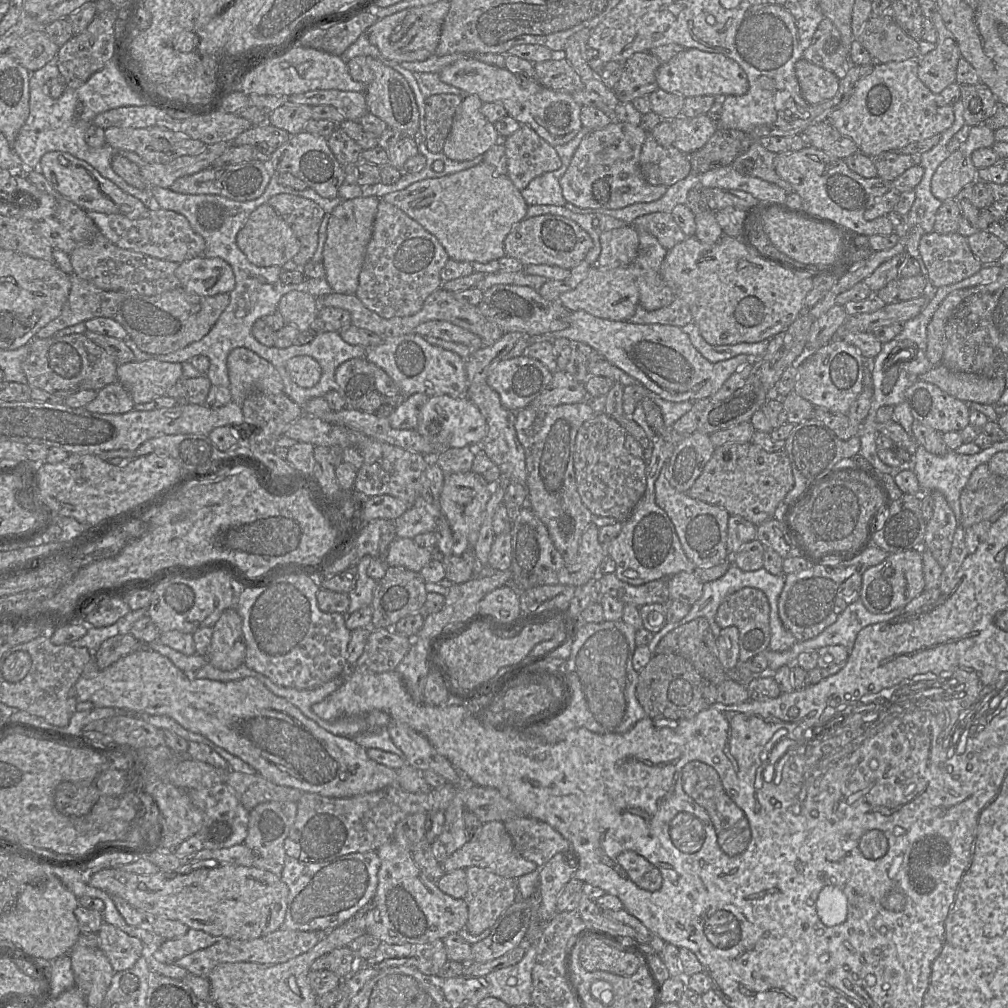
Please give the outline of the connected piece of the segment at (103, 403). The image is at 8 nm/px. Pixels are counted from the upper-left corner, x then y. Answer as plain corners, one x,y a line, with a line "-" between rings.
116,381
97,391
97,396
85,406
85,409
99,414
122,414
132,411
134,405
128,391

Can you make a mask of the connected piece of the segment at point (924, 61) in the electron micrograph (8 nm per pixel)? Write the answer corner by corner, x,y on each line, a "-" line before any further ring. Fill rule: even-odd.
937,9
931,20
938,32
936,48
920,59
918,77
931,92
941,94
948,85
956,82
961,53
956,38
946,28

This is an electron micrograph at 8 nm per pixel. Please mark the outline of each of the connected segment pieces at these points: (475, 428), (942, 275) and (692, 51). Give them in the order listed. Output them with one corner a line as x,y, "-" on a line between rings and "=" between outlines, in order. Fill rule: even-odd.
449,395
429,397
422,407
418,433
432,444
440,444
448,448
481,447
487,435
487,423
479,408
466,396
453,398
=
932,231
921,237
918,248
928,272
929,291
960,282
976,274
983,267
970,250
967,238
958,232
939,234
=
697,48
684,49
656,71
658,88
685,98
712,95
722,98
728,95
743,95
749,89
745,71
731,58
720,53
705,52

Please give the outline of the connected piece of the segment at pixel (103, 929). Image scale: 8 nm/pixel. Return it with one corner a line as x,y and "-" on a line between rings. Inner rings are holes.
103,921
97,933
99,948
105,953
114,971
131,968
146,953
140,939
128,935
112,924

